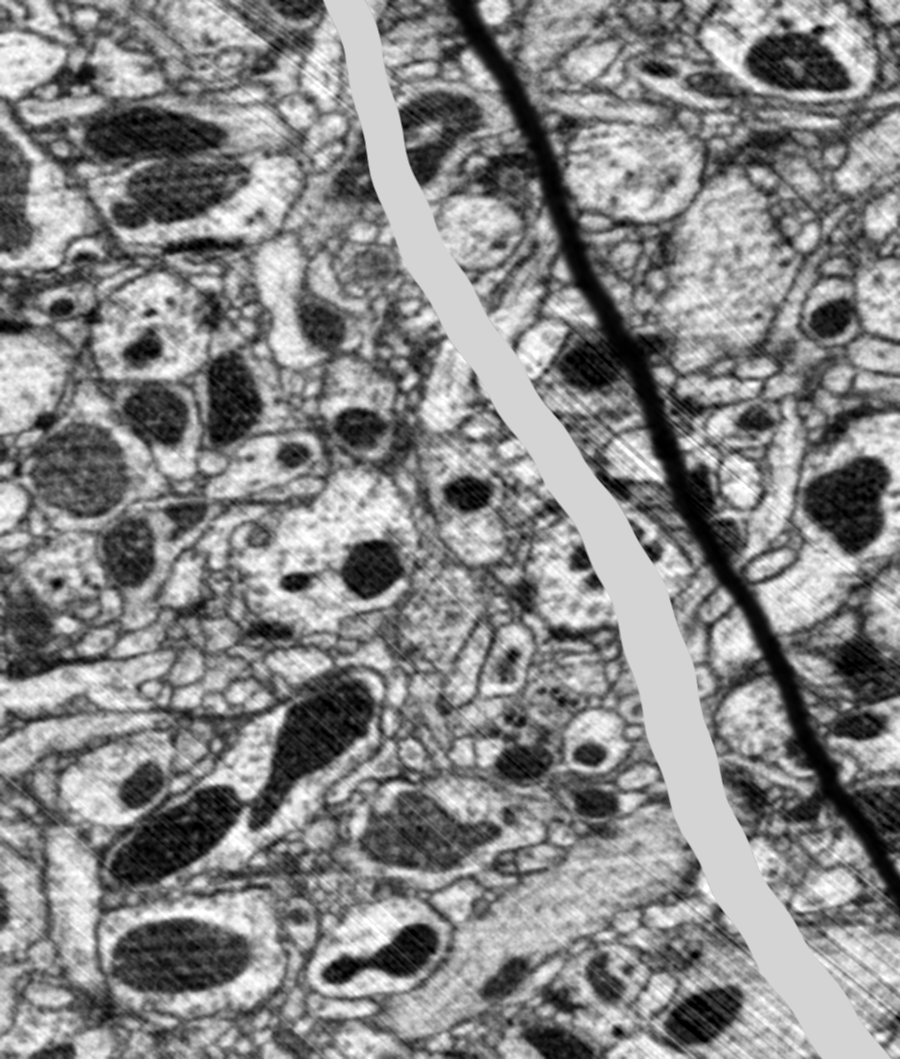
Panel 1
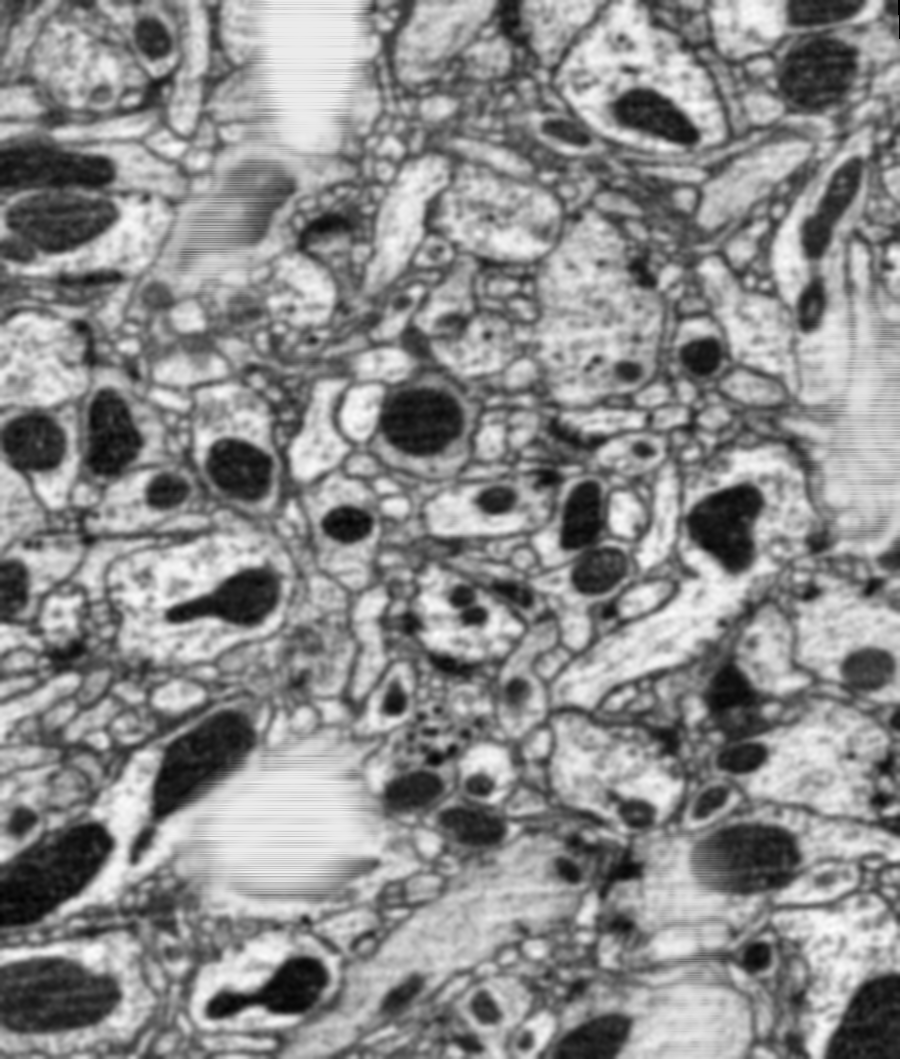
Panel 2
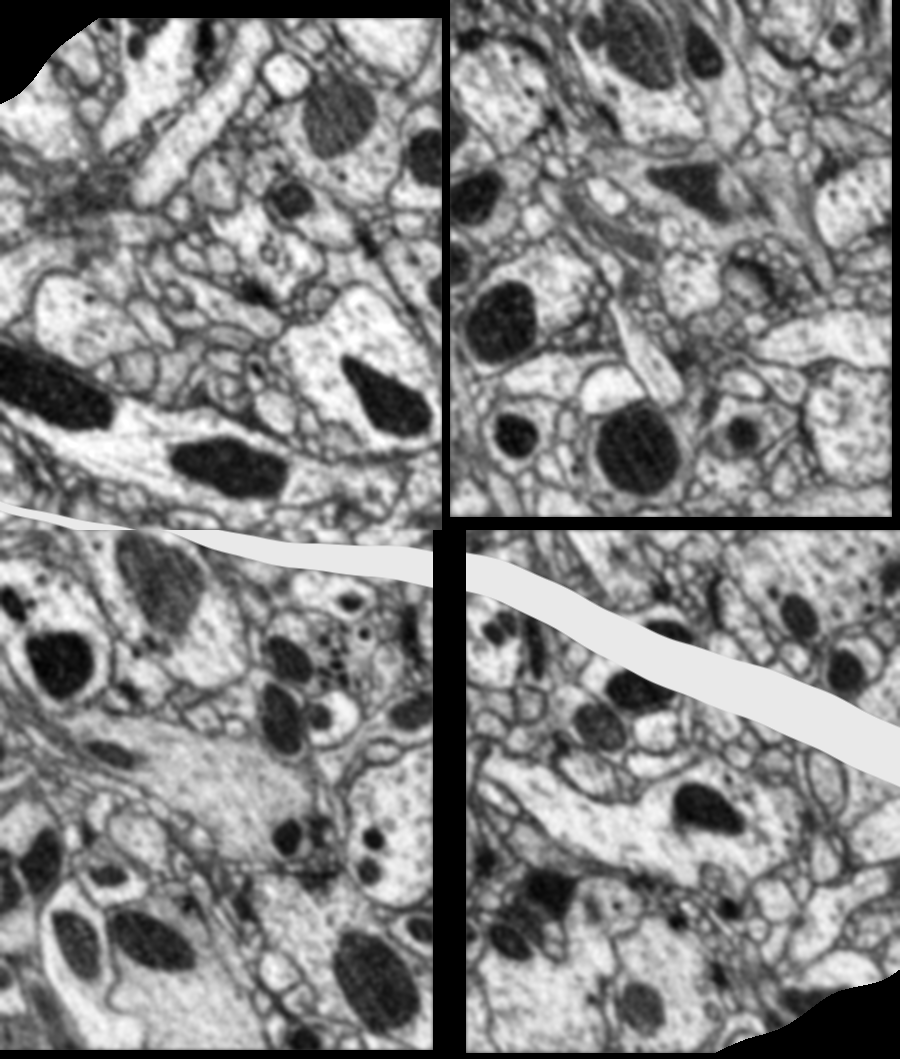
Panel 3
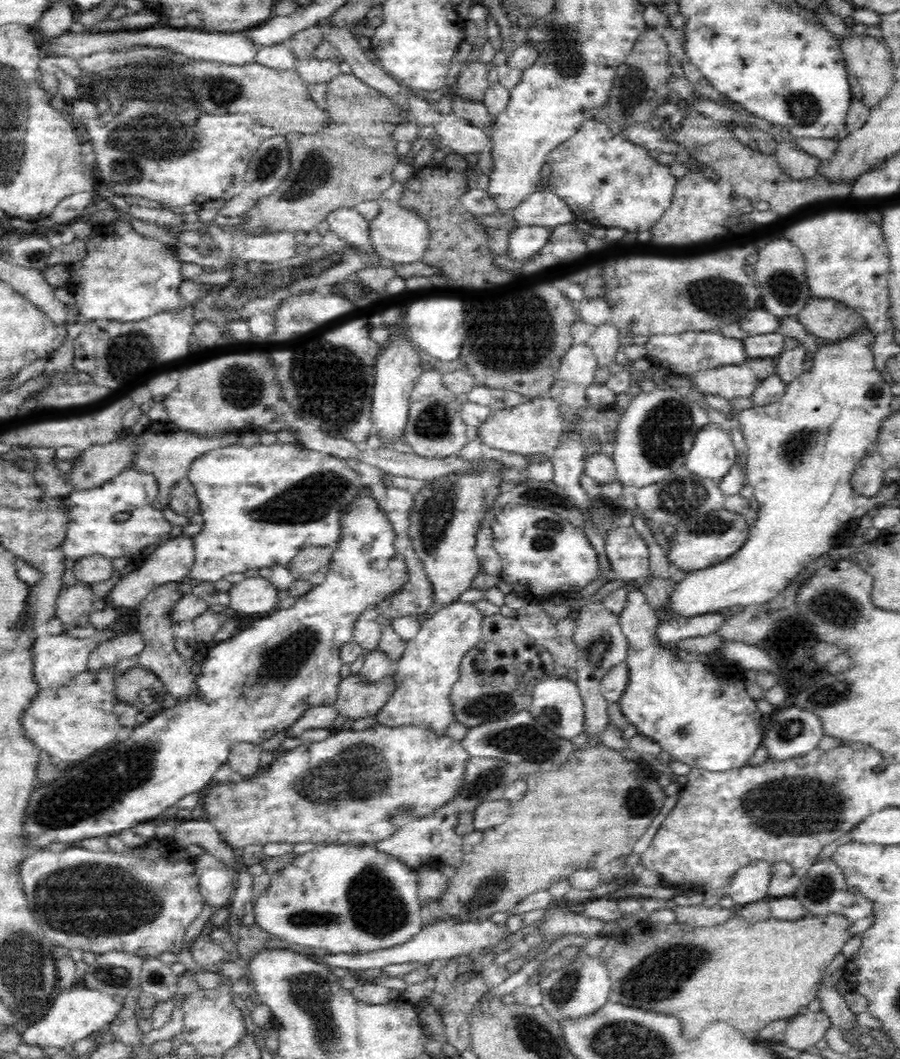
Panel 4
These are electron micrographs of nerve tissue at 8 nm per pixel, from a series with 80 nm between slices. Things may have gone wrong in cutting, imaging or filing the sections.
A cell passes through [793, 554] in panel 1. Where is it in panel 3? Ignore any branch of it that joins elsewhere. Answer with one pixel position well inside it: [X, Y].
[589, 772]

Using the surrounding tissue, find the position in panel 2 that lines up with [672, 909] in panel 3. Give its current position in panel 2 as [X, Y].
[794, 591]

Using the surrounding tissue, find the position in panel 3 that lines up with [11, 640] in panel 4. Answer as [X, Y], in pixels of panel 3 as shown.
[112, 228]

